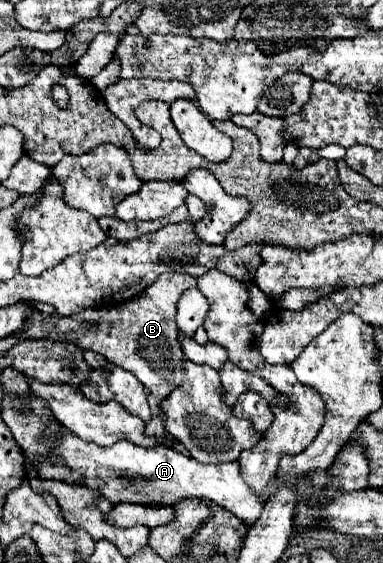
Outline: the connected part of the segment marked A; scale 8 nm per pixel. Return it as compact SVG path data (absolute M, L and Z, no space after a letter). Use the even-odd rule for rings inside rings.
M62 425L60 431L40 437L40 443L46 445L50 453L36 465L40 479L56 479L88 487L98 491L114 505L122 501L138 505L172 505L180 499L206 499L226 507L248 525L254 525L254 521L260 517L264 501L276 491L276 483L270 481L266 493L254 495L244 485L238 463L198 463L178 449L166 445L140 447L132 441L120 439L110 447L100 447L96 443L82 441Z

